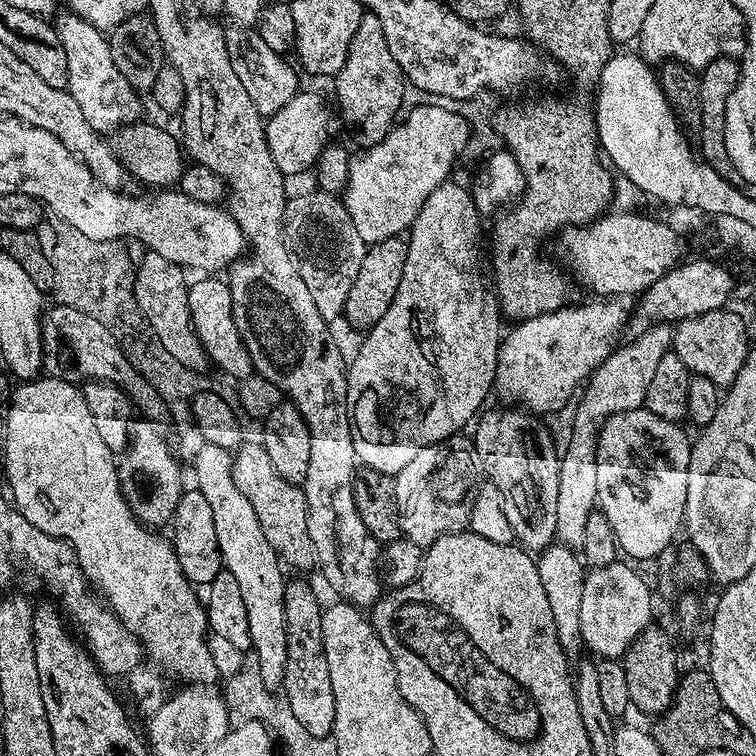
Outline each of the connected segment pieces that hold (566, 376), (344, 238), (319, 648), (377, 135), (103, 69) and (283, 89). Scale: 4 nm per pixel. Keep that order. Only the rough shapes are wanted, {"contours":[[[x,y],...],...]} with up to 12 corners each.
{"contours":[[[592,298],[503,337],[495,395],[556,412],[616,351],[629,309]],[[343,199],[284,206],[284,241],[322,318],[339,321],[369,250]],[[284,585],[286,707],[311,736],[334,726],[322,603]],[[365,14],[334,77],[360,146],[387,138],[406,81]],[[55,17],[66,91],[101,134],[135,124],[142,96],[118,74],[107,35]],[[259,31],[224,36],[234,74],[262,118],[299,92],[297,69]]]}

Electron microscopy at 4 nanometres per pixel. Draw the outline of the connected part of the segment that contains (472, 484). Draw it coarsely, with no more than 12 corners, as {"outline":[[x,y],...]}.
{"outline":[[475,439],[418,450],[395,473],[400,531],[427,549],[468,528]]}

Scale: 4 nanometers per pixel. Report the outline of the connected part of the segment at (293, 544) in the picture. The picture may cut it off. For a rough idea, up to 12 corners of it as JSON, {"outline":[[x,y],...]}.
{"outline":[[241,443],[234,486],[289,569],[315,569],[304,489],[263,443]]}

